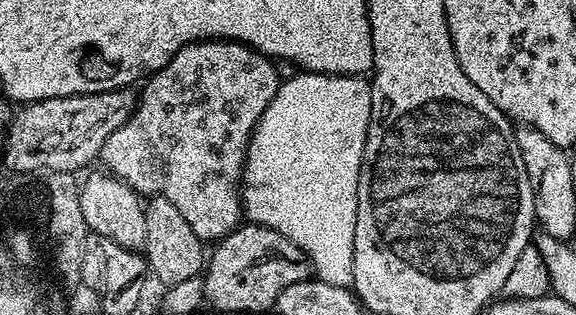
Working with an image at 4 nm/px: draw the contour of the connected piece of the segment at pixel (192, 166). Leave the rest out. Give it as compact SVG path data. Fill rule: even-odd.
M211 39L209 41L193 41L191 45L185 45L180 51L176 51L176 55L172 55L172 59L163 69L158 70L141 86L143 89L140 90L140 100L134 108L134 113L120 127L120 131L112 131L112 135L108 135L108 139L104 139L100 161L106 164L103 165L105 172L112 173L124 183L128 183L128 187L132 187L139 195L157 195L168 199L168 203L173 203L180 210L180 215L184 215L184 219L188 219L188 227L192 227L192 231L196 231L196 235L204 243L221 241L233 229L239 228L244 217L240 192L242 166L246 163L246 148L250 146L250 137L254 134L254 128L258 125L260 115L264 115L268 103L272 103L280 84L280 76L278 77L277 71L274 70L274 65L275 62L271 58L265 57L262 53L258 53L246 45L241 45L239 41Z

